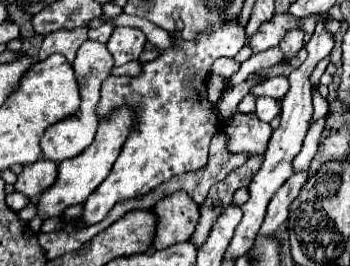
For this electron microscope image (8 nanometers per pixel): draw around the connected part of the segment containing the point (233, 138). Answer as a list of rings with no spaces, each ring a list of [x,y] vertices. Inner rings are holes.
[[[234,113],[220,123],[220,131],[228,135],[228,149],[232,153],[256,155],[264,153],[272,135],[272,127],[260,121],[254,113]]]

